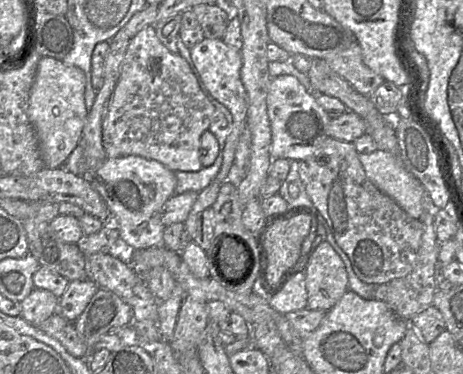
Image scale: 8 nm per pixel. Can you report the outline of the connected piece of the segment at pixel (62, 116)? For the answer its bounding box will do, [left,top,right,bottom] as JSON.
[28,57,88,167]

